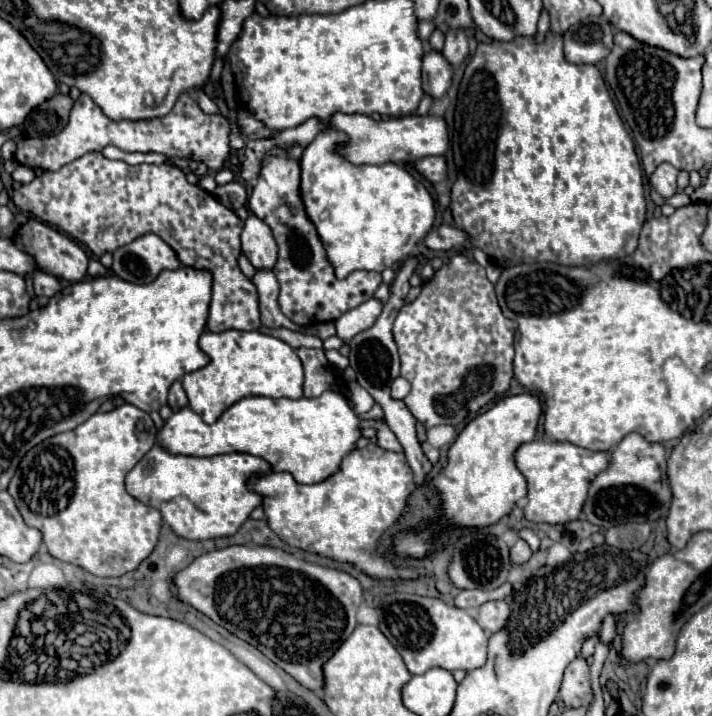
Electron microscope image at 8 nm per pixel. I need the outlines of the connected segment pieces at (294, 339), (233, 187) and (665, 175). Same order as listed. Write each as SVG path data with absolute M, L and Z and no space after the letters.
M260 328L262 332L268 332L268 334L274 334L278 338L282 338L284 342L288 342L292 348L315 348L323 349L323 341L318 336L312 334L300 334L300 332L288 332L288 330L280 330L280 332L274 332L274 330L268 330L268 328Z
M230 182L224 186L216 186L216 190L212 192L222 204L226 204L228 208L240 208L246 202L246 188L240 182Z
M660 164L650 176L650 184L658 194L670 198L676 194L676 178L678 178L678 170L672 164Z

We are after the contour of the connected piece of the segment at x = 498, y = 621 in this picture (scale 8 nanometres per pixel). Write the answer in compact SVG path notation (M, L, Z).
M504 600L486 602L474 612L474 616L484 630L500 632L506 626L506 620L510 618L510 606Z

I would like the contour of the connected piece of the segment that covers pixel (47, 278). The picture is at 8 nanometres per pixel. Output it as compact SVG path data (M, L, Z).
M34 272L32 280L34 280L36 296L48 296L50 298L50 296L54 296L54 294L58 294L62 290L60 280L56 276L46 274L46 272Z

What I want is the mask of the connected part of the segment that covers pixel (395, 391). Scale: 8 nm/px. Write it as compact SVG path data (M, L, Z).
M398 376L398 378L392 382L392 398L404 398L408 392L410 392L408 380L402 378L402 376Z

